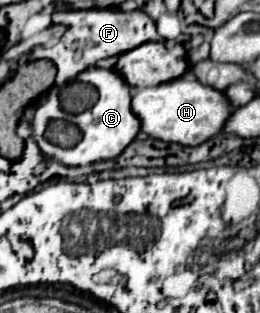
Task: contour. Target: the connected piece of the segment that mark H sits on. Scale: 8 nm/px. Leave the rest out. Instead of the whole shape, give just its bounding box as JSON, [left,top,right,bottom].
[132,75,230,147]

